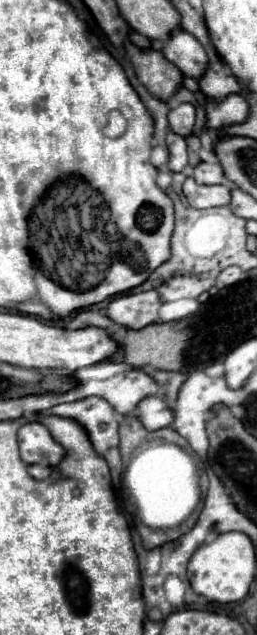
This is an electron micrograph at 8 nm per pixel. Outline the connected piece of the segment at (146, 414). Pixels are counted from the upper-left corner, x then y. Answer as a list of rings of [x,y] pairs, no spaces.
[[[144,397],[136,407],[136,415],[148,431],[158,431],[174,421],[172,409],[160,397]]]

